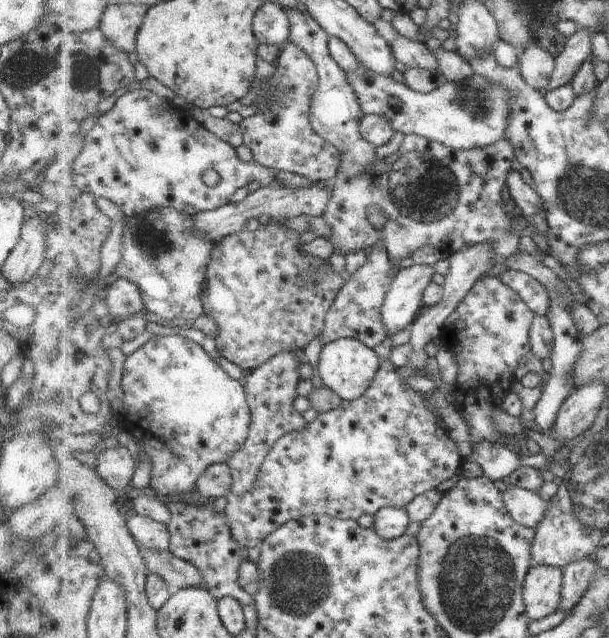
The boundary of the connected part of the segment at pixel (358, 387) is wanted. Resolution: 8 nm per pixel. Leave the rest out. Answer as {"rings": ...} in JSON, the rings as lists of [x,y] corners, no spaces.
{"rings":[[[343,338],[322,345],[318,357],[318,373],[323,385],[330,387],[344,400],[356,400],[366,394],[374,382],[382,360],[373,349],[355,338]]]}

